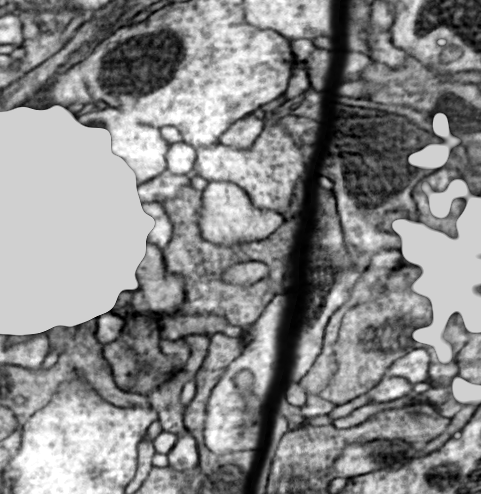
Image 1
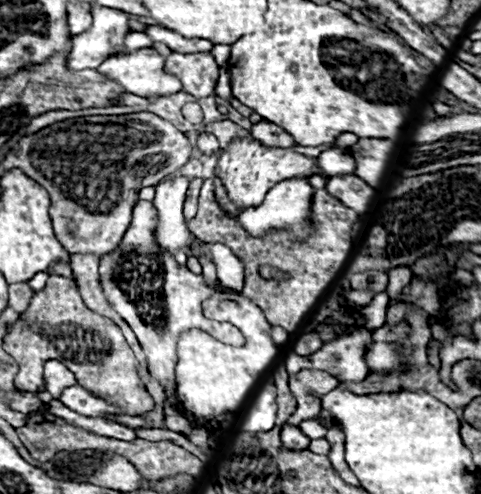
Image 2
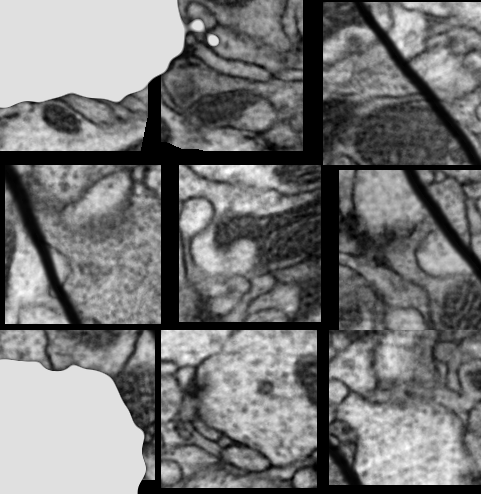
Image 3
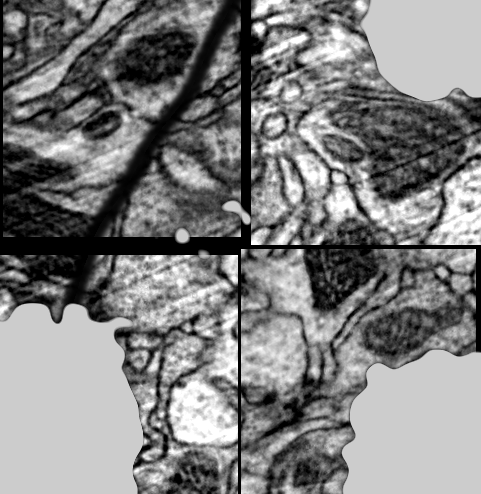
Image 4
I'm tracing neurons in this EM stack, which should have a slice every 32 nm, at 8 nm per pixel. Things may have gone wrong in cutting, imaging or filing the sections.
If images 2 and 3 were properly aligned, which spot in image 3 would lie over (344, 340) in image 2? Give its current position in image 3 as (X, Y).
(357, 346)

